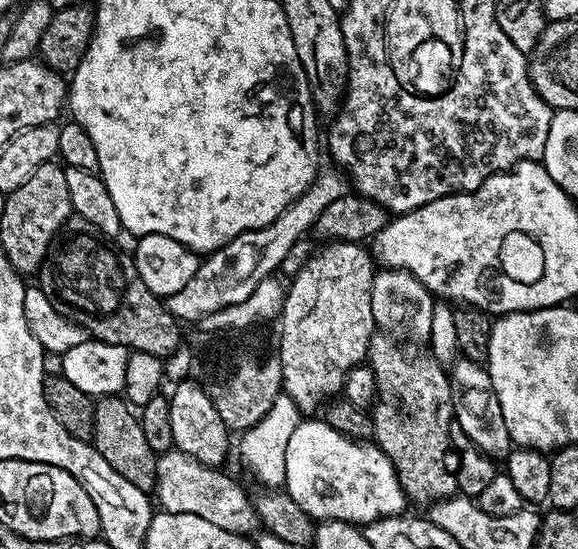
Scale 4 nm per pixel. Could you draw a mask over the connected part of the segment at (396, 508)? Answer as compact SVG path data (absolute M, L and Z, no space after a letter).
M301 419L300 424L290 434L290 442L286 446L286 478L284 488L288 496L302 506L306 515L313 521L341 520L352 525L363 526L381 520L387 516L405 515L406 497L398 482L398 474L390 462L390 458L375 442L361 442L342 435L329 426L327 419Z

